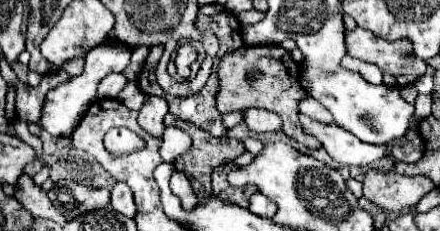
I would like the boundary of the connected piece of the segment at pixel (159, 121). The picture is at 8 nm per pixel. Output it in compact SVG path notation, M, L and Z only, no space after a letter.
M152 96L144 102L142 110L140 110L140 116L138 116L138 124L150 134L150 136L156 136L160 138L162 132L164 132L164 116L168 114L168 104L164 102L164 98L158 98L158 96Z

